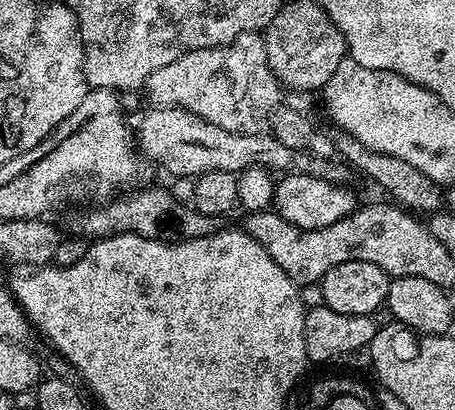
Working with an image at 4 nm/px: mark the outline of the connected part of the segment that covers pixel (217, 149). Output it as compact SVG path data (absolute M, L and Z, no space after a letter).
M152 106L134 122L134 142L145 159L157 162L164 170L180 178L195 179L206 172L230 172L239 175L252 167L263 167L269 172L291 172L318 176L327 182L347 183L350 167L335 157L319 159L309 152L286 148L286 144L274 140L271 133L235 134L218 128L199 118L194 112L177 106Z

